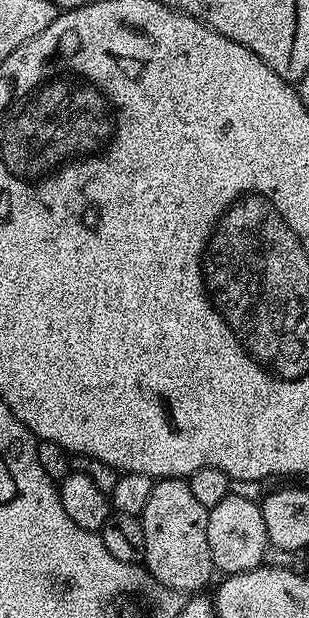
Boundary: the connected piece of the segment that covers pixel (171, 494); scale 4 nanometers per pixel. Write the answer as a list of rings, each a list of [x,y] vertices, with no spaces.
[[[157,479],[150,490],[146,510],[139,518],[142,530],[146,530],[146,554],[142,564],[149,577],[161,584],[161,589],[177,594],[196,594],[204,590],[208,583],[213,583],[210,542],[206,538],[208,509],[194,499],[187,479]]]

